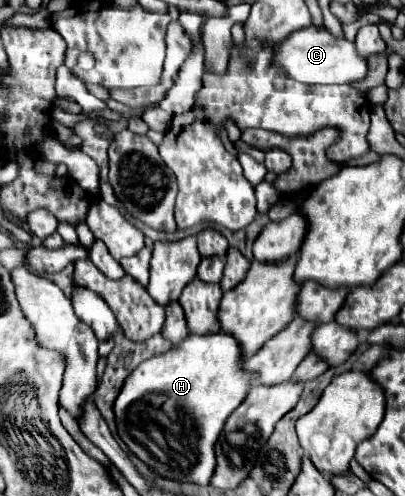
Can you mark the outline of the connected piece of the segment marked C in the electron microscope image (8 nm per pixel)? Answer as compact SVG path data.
M315 26L293 32L283 44L275 46L275 60L293 80L305 84L353 84L367 76L367 58L357 52L353 42L335 38L329 30Z

